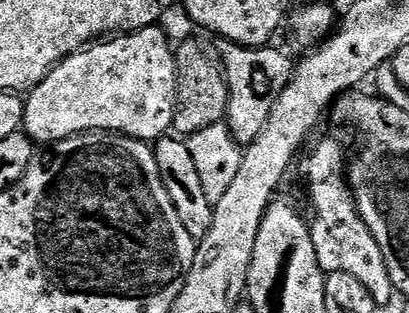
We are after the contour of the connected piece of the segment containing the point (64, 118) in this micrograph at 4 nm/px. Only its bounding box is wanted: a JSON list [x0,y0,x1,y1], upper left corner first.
[25,25,177,145]

